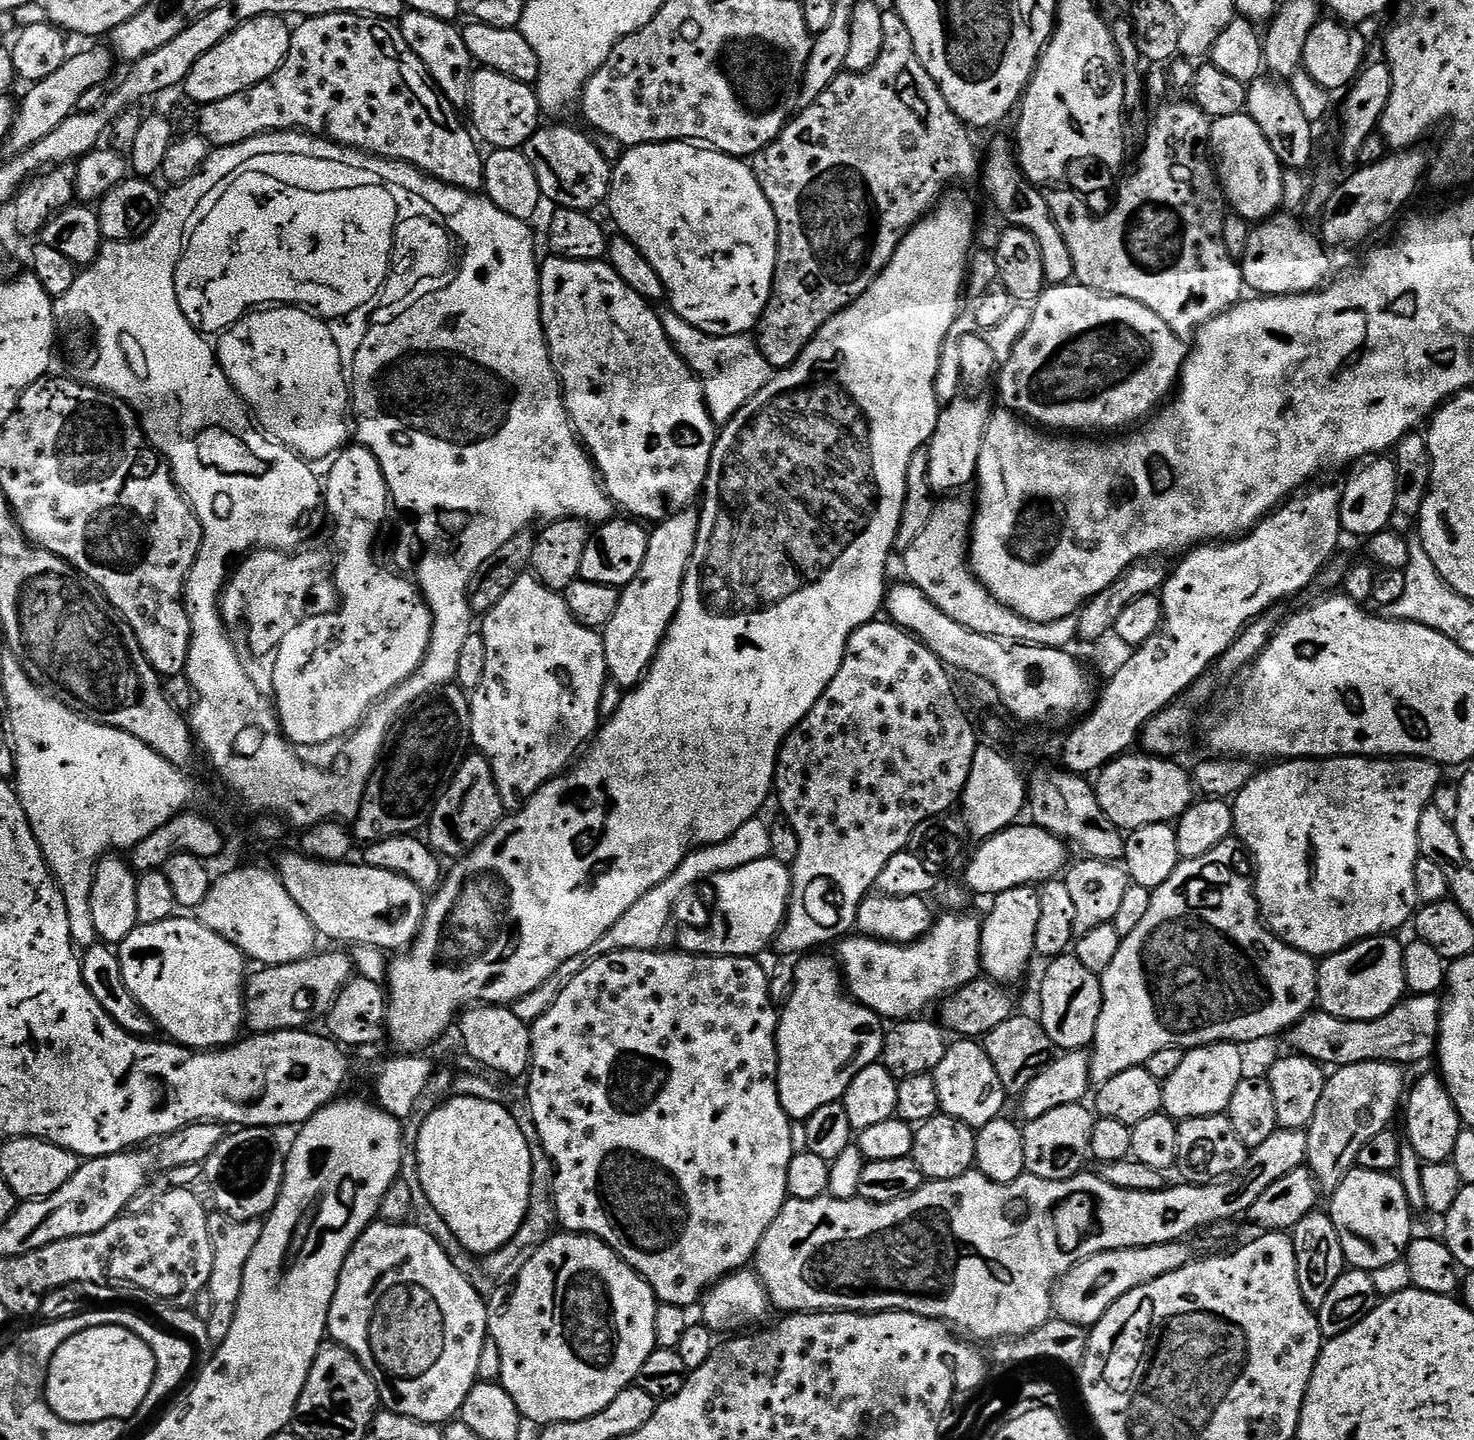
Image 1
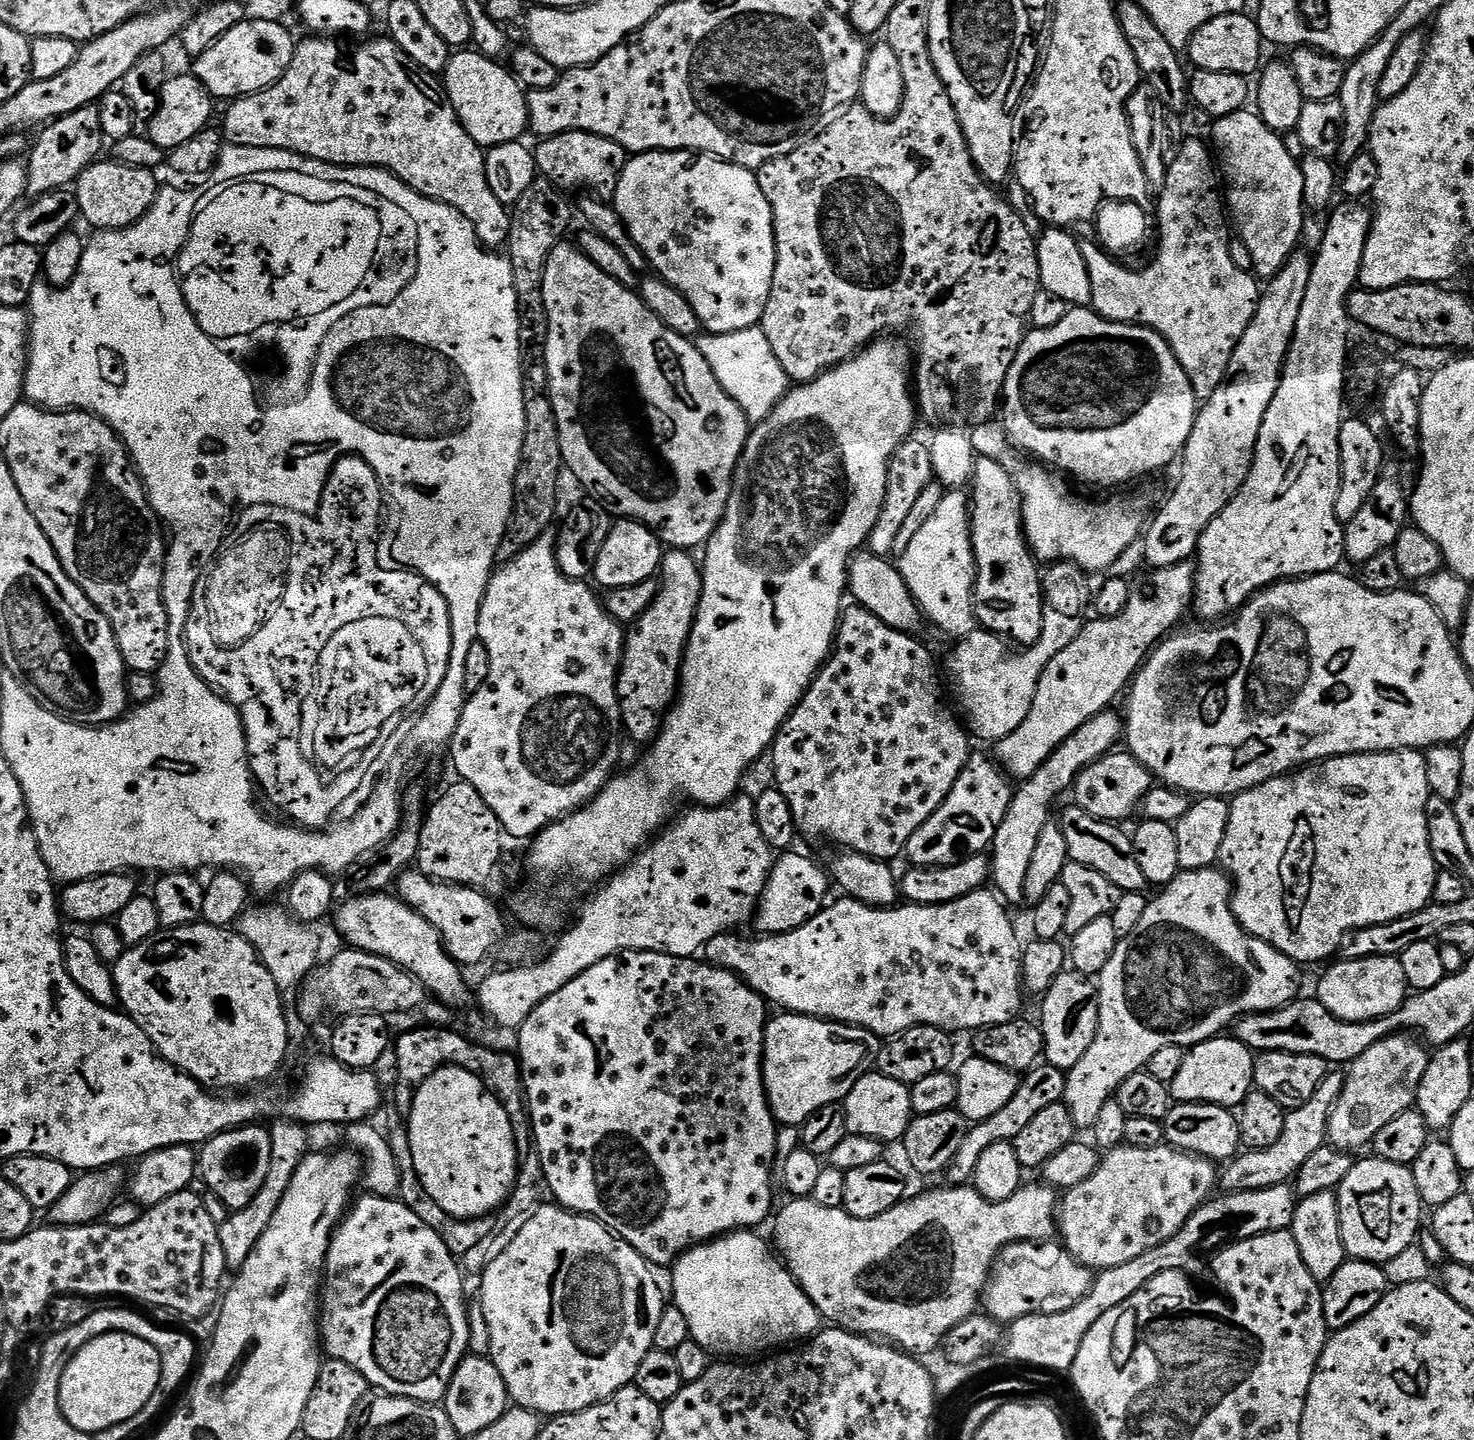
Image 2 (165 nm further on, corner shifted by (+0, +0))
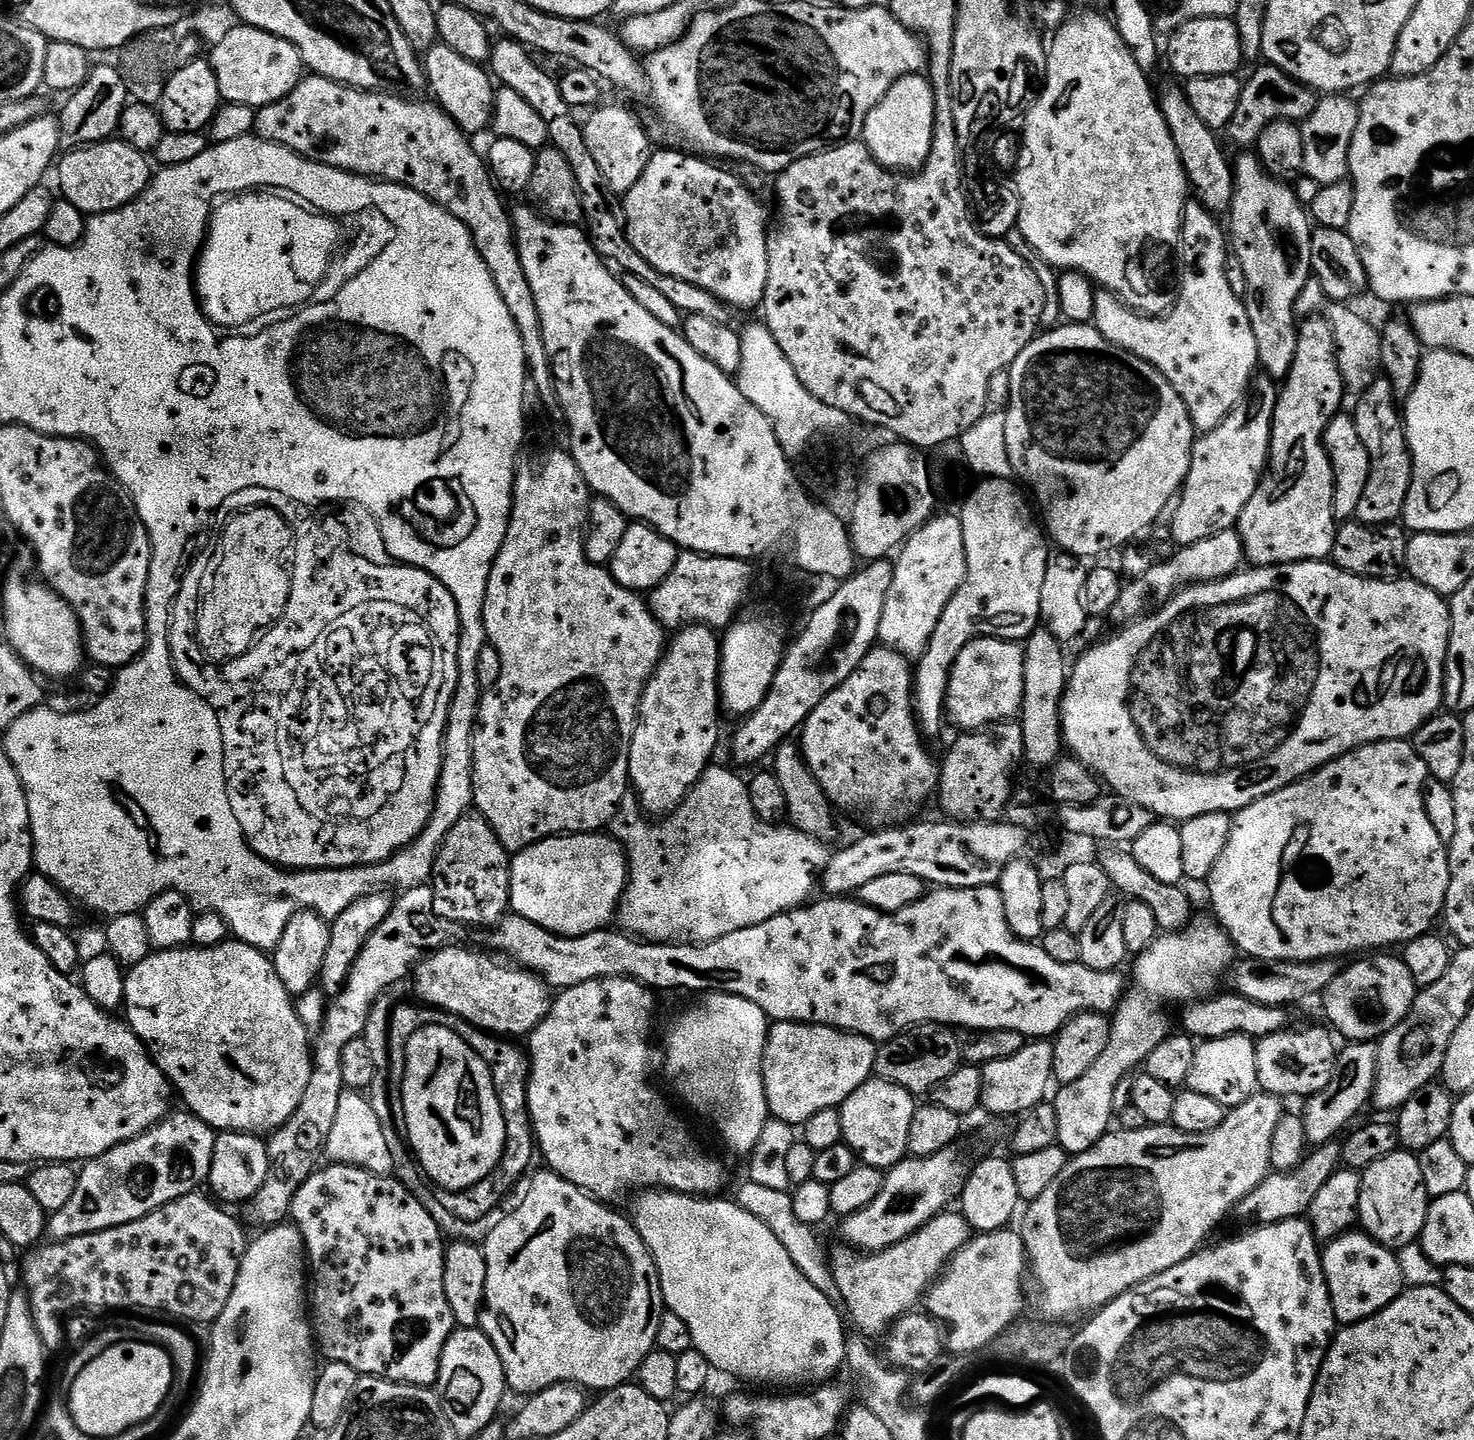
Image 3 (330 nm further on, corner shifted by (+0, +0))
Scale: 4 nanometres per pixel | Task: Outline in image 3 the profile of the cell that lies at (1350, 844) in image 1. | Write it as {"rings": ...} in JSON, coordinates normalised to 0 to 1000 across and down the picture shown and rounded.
{"rings":[[[938,514],[931,517],[925,517],[912,525],[902,528],[897,533],[893,533],[889,539],[885,540],[879,544],[862,551],[859,554],[853,554],[848,560],[842,561],[836,567],[834,582],[832,585],[832,590],[829,590],[826,599],[824,599],[824,604],[820,607],[820,625],[822,627],[822,635],[826,642],[836,651],[836,656],[845,665],[850,667],[898,667],[901,664],[914,665],[914,661],[925,663],[927,658],[931,660],[942,660],[944,656],[952,657],[959,651],[968,650],[972,647],[972,641],[978,638],[980,632],[981,618],[984,614],[984,601],[982,601],[982,590],[981,584],[976,582],[976,576],[970,574],[970,568],[967,568],[966,559],[966,544],[969,542],[967,529],[962,526],[955,514]]]}

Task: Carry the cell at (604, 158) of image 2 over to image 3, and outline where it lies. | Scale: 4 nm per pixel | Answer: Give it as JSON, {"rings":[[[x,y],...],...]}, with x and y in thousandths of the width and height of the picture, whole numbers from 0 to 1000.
{"rings":[[[411,72],[400,77],[399,84],[396,84],[395,88],[398,101],[400,103],[403,113],[406,113],[408,121],[411,121],[411,126],[414,126],[417,133],[423,135],[429,131],[433,124],[436,124],[436,118],[438,118],[441,113],[444,101],[436,85],[427,76],[423,75],[421,72]]]}

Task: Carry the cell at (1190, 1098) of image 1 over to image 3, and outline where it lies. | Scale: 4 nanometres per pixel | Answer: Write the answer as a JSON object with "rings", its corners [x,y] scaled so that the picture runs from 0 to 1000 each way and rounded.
{"rings":[[[832,719],[812,724],[805,756],[810,760],[818,760],[818,763],[824,763],[824,765],[832,771],[845,767],[848,762],[853,760],[855,756],[852,722],[849,719]]]}

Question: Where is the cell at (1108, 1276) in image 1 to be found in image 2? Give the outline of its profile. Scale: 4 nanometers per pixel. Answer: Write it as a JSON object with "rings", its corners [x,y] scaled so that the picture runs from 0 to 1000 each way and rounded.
{"rings":[[[694,861],[683,864],[673,879],[666,908],[670,913],[679,918],[686,918],[699,913],[718,913],[731,905],[741,895],[742,888],[742,881],[729,874],[721,863]]]}

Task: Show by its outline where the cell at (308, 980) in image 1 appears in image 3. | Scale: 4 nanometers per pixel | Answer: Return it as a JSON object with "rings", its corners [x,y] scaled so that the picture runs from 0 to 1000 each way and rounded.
{"rings":[[[302,657],[296,661],[288,665],[279,676],[278,681],[282,685],[282,694],[286,698],[299,700],[307,706],[315,708],[320,713],[328,718],[336,718],[339,721],[347,719],[358,720],[374,700],[375,690],[371,683],[362,675],[352,671],[348,671],[344,666],[331,661],[320,661],[318,658]]]}

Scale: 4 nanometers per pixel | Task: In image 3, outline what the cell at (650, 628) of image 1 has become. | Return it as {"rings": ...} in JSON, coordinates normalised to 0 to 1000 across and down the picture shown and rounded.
{"rings":[[[478,433],[466,434],[457,442],[437,477],[426,527],[428,549],[442,568],[459,563],[484,530],[483,524],[488,514],[489,442],[486,437]]]}

